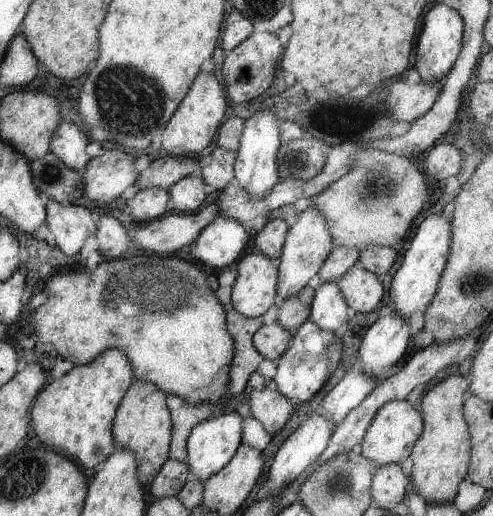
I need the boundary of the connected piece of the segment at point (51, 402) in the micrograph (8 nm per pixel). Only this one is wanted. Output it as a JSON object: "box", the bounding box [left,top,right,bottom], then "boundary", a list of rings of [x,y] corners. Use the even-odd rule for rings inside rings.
{"box":[33,348,134,473],"boundary":[[[118,348],[107,350],[90,364],[74,365],[70,372],[48,384],[35,400],[33,433],[42,444],[76,460],[80,467],[92,473],[115,452],[112,424],[122,398],[134,381],[134,367],[127,354]]]}

